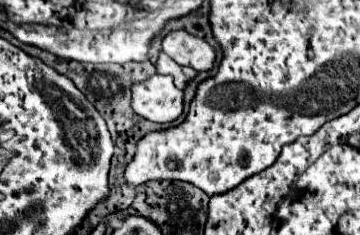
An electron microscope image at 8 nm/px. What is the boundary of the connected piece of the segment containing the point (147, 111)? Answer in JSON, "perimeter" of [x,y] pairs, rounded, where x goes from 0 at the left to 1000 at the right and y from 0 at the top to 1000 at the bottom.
{"perimeter":[[[431,315],[403,349],[369,357],[364,451],[419,519],[481,519],[508,477],[508,383],[481,357],[475,323]]]}

